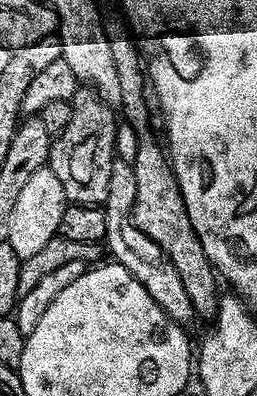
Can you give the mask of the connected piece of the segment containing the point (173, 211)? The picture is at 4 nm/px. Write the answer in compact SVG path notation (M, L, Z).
M124 27L108 29L111 42L111 58L115 61L115 70L119 74L119 94L121 95L120 111L125 111L124 123L136 130L139 138L139 150L135 154L133 173L135 174L135 206L133 221L167 258L179 270L179 278L183 278L183 286L187 286L187 295L193 303L193 311L198 317L212 317L217 310L219 277L210 264L207 254L203 254L203 246L191 226L191 218L187 218L187 206L183 202L183 194L179 190L179 182L173 173L173 165L169 163L166 149L149 133L149 108L145 105L145 88L147 92L147 72L143 67L143 57L138 41Z

